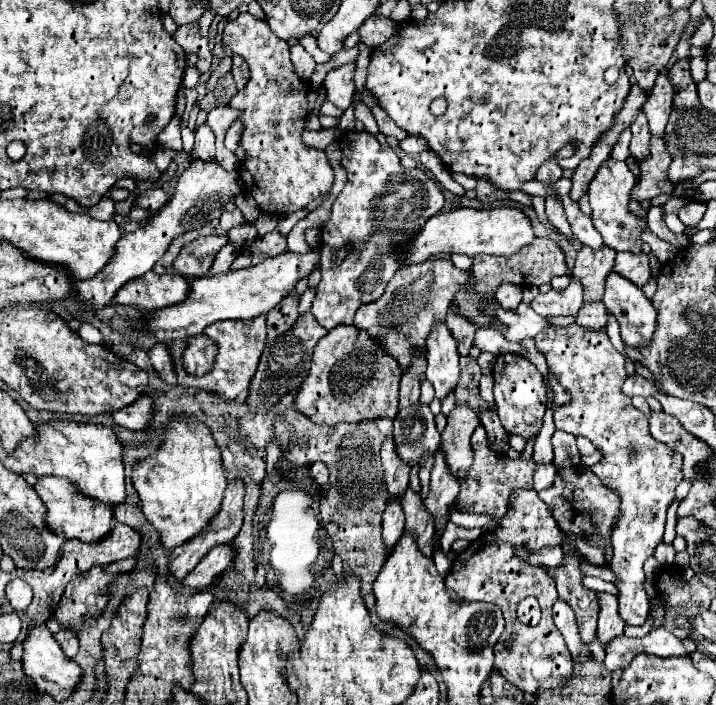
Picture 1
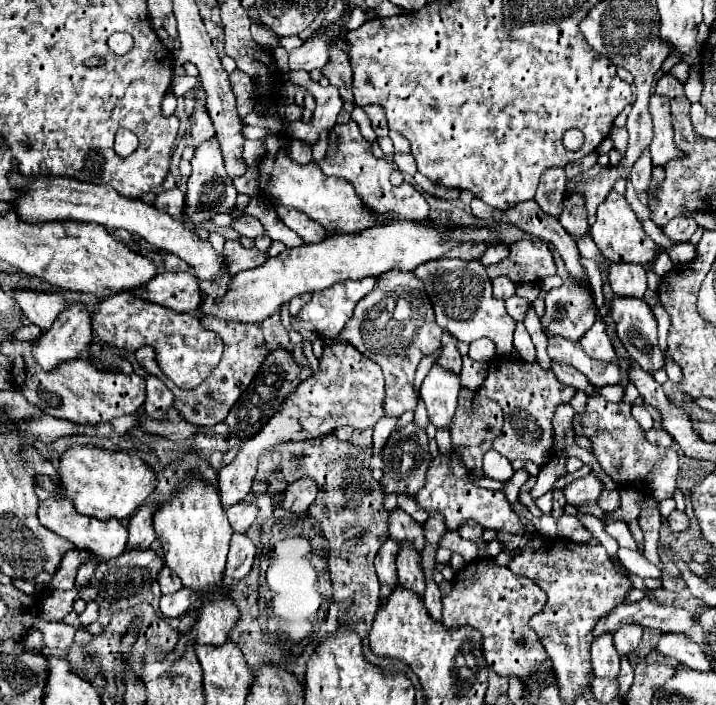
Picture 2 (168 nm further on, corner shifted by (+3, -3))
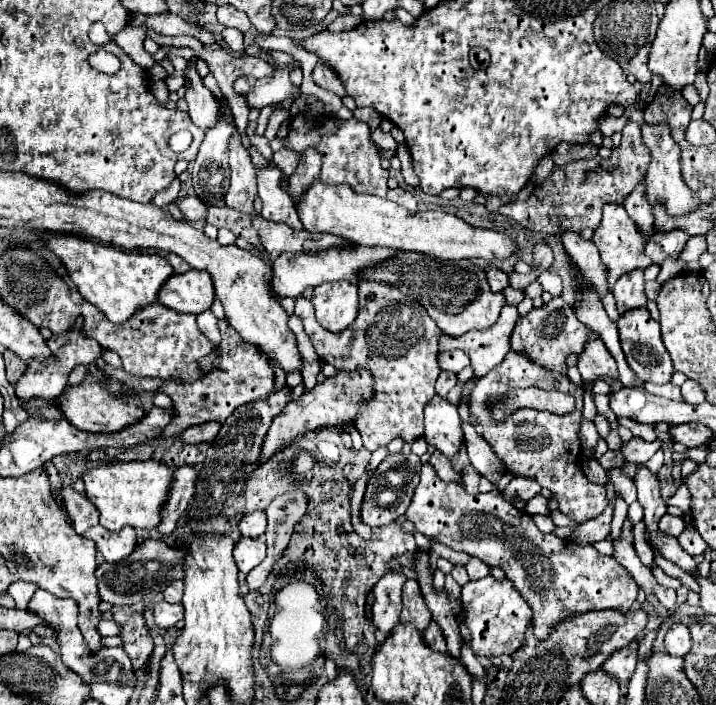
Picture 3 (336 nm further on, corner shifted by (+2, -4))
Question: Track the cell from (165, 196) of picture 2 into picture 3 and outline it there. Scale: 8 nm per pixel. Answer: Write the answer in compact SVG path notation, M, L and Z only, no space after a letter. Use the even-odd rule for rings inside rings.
M184 196L180 200L174 202L180 212L184 214L184 218L188 222L204 222L206 214L208 214L208 206L198 198L198 196Z

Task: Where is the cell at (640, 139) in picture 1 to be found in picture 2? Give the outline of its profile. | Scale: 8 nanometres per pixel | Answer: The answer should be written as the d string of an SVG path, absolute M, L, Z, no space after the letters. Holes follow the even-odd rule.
M645 149L637 163L633 165L633 171L631 171L631 181L633 181L633 187L637 193L643 193L647 191L647 185L651 181L651 169L653 169L653 163L649 159L649 149Z

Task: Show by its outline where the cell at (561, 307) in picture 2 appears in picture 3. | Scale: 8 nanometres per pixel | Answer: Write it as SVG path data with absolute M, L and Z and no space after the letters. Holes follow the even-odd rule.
M552 298L550 304L534 308L526 316L518 318L518 324L514 326L514 332L510 336L510 350L526 356L542 368L548 368L548 372L566 374L566 358L570 354L578 356L586 346L586 338L588 328L576 318L574 310L570 306L564 306L562 298Z

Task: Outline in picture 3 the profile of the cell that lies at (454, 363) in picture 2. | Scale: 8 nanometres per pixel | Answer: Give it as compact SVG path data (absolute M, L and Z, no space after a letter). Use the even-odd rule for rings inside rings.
M442 372L442 374L438 376L438 380L436 380L436 396L446 398L446 394L454 388L454 384L456 384L456 374L452 374L452 372Z

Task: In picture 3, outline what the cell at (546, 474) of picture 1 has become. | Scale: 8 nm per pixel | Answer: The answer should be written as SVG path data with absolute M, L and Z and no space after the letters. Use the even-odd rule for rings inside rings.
M538 494L538 496L534 496L532 500L526 502L524 510L526 510L528 514L548 514L548 516L550 516L550 510L546 508L546 504L548 504L548 500Z

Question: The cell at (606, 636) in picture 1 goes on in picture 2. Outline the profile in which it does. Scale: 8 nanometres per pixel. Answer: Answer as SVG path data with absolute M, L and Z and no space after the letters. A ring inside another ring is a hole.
M599 635L591 645L591 661L595 677L617 677L619 675L619 655L613 647L613 635Z

